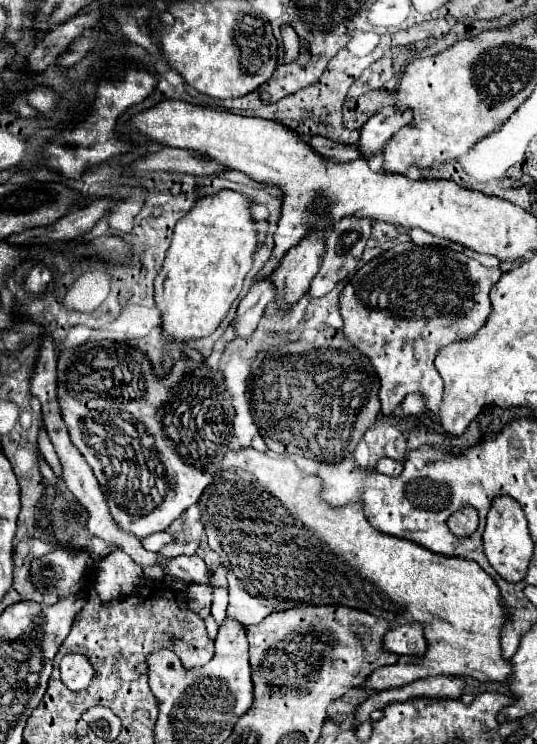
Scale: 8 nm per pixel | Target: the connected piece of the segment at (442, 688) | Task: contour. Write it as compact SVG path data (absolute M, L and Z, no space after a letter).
M252 447L228 451L212 483L202 493L198 507L200 521L206 527L208 545L218 553L222 565L228 571L230 603L226 615L244 627L260 623L274 611L300 605L346 605L372 613L374 617L384 617L392 623L392 627L406 625L410 621L420 621L426 625L424 637L428 641L430 659L414 656L403 662L400 658L396 664L380 667L370 677L366 677L360 689L364 693L376 693L372 693L356 707L356 725L368 721L372 711L382 709L382 705L392 701L404 701L422 695L458 699L462 695L462 681L444 675L468 675L478 681L494 683L506 683L512 675L512 663L502 657L500 649L500 633L504 623L510 619L510 613L502 605L498 585L478 563L470 559L438 555L414 541L380 533L366 521L358 503L348 507L328 507L328 503L320 499L320 479L302 471L294 461L270 457Z

